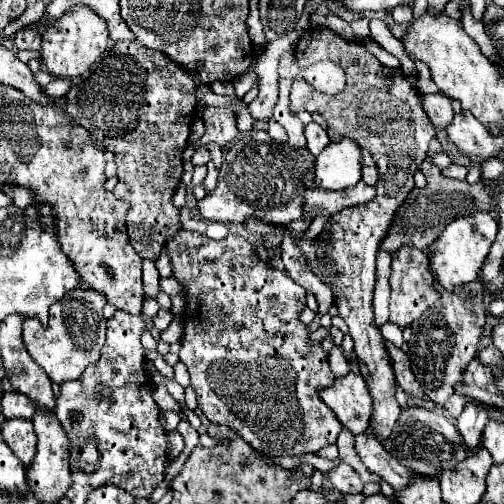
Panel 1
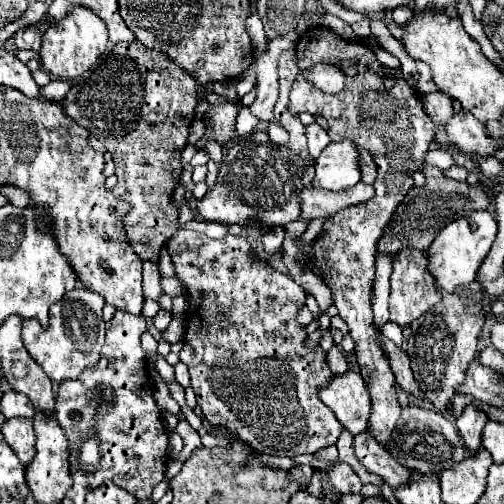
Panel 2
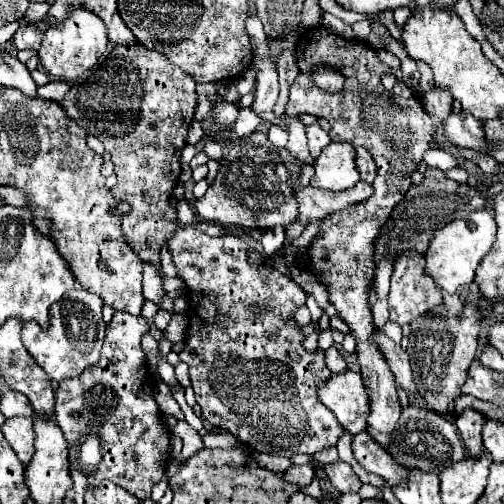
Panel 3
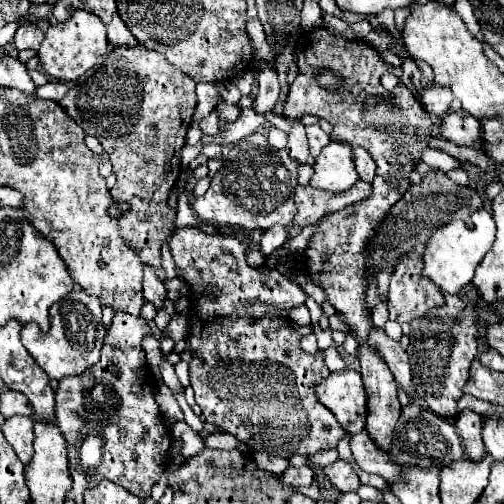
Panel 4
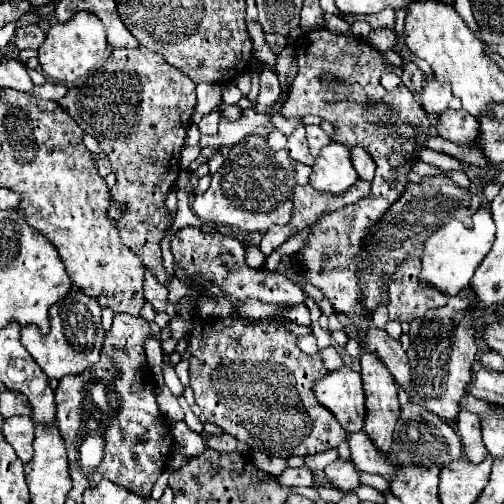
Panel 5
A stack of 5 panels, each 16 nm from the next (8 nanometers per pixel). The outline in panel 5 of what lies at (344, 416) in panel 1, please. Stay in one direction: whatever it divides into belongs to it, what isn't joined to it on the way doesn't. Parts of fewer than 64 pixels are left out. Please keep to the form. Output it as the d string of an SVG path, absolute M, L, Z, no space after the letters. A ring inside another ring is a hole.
M342 366L314 382L316 400L328 408L346 432L360 432L364 426L364 390L358 372Z

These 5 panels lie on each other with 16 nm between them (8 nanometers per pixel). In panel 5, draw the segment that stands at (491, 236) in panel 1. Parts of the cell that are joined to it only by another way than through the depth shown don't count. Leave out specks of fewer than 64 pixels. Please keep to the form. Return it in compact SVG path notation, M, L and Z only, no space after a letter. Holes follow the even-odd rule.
M480 208L470 222L450 220L442 228L438 228L428 240L424 242L422 252L422 270L420 270L420 284L426 284L442 294L458 294L462 288L468 286L470 278L474 276L474 270L482 264L484 256L490 252L494 242L496 226L486 208Z

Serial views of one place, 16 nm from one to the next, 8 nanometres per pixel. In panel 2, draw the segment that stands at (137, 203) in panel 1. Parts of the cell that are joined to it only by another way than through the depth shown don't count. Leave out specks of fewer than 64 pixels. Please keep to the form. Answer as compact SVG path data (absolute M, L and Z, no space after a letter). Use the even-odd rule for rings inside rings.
M140 42L116 44L90 76L86 76L82 82L72 84L62 104L66 114L74 118L82 128L86 128L92 136L96 136L112 154L118 176L118 184L112 188L112 194L118 200L130 204L130 212L124 216L126 240L142 260L158 264L160 248L180 228L178 210L176 206L172 206L172 192L178 186L182 174L180 154L186 146L186 136L198 104L196 82L182 68L178 70L176 64L166 60L162 52L152 52Z

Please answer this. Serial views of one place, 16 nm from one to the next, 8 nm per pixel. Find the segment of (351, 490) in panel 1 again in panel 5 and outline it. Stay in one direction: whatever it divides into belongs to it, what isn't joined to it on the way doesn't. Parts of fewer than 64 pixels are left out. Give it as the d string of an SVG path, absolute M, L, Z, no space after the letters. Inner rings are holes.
M344 458L334 460L330 466L324 468L324 474L328 476L328 480L330 480L336 488L340 488L340 490L344 490L344 492L350 492L350 490L354 490L356 486L360 486L360 482L358 482L358 472L356 472L356 468L354 468L354 464L352 464L350 460L344 460Z

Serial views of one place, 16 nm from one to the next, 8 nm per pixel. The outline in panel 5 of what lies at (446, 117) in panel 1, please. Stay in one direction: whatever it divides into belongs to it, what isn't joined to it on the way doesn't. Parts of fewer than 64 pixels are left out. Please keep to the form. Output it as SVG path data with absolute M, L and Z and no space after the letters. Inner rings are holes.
M426 76L424 82L422 82L422 86L424 86L422 108L434 118L442 110L446 110L448 104L450 104L450 100L452 100L450 84L440 84L434 76Z

